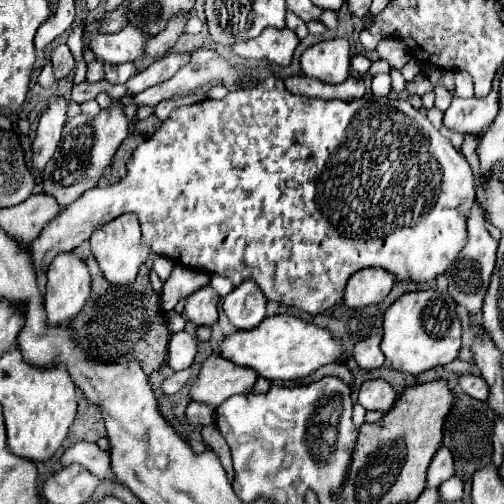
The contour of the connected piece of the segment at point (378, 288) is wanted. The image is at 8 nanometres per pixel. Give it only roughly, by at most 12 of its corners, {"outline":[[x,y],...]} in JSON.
{"outline":[[365,268],[349,278],[343,300],[349,308],[379,304],[395,276]]}

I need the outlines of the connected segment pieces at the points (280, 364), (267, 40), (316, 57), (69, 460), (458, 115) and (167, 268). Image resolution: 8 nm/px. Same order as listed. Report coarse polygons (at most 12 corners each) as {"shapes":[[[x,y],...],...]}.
{"shapes":[[[291,314],[235,330],[219,354],[267,380],[335,362],[341,344]],[[265,28],[235,44],[243,58],[289,66],[299,38],[293,30]],[[345,38],[321,40],[301,56],[303,74],[327,84],[347,80]],[[77,442],[61,456],[63,466],[81,464],[97,478],[117,482],[111,450]],[[499,90],[485,98],[457,98],[445,112],[445,128],[481,132],[495,120]],[[153,254],[153,270],[165,282],[173,270],[173,262]]]}

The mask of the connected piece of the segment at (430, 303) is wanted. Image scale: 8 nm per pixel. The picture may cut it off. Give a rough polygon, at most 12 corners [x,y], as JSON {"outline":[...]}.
{"outline":[[439,290],[383,316],[387,364],[419,374],[455,360],[461,320]]}

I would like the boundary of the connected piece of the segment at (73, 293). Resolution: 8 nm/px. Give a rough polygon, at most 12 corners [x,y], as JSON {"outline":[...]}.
{"outline":[[73,252],[47,272],[49,326],[67,324],[91,294],[91,276]]}

